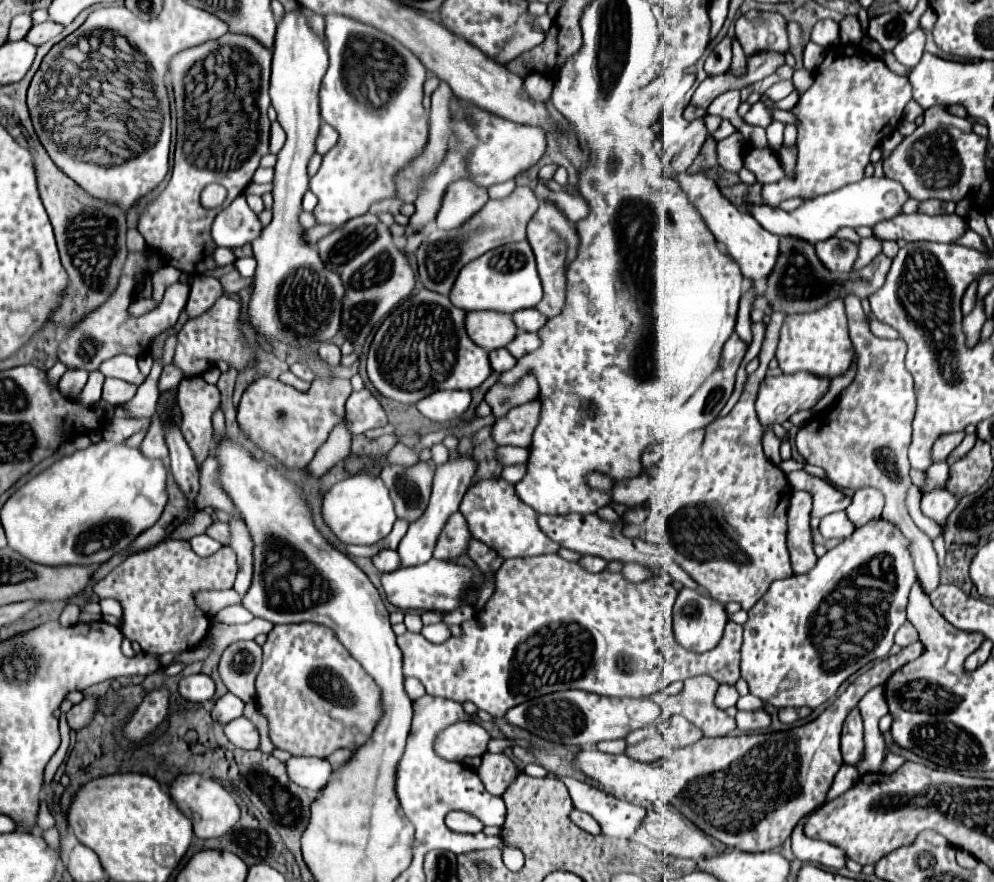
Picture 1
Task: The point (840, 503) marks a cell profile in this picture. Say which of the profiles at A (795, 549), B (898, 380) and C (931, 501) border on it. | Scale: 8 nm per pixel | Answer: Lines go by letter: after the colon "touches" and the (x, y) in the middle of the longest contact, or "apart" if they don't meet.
A: touches (811, 498)
B: touches (835, 485)
C: apart

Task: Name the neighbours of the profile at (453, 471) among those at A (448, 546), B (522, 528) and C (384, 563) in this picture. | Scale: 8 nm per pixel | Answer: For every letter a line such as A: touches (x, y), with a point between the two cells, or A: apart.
A: touches (441, 532)
B: touches (461, 499)
C: touches (399, 557)

